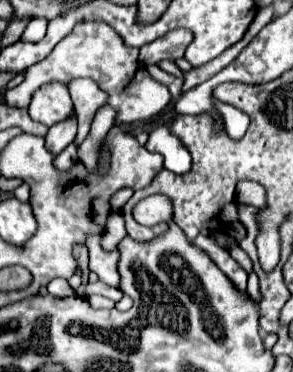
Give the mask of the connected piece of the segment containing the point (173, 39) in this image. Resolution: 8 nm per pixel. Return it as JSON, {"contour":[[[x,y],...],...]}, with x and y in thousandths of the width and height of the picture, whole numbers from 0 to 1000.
{"contour":[[[584,81],[563,97],[522,108],[515,118],[495,118],[474,140],[474,167],[488,177],[536,172],[549,161],[604,161],[625,156],[638,118],[652,118],[659,91],[638,81]]]}

